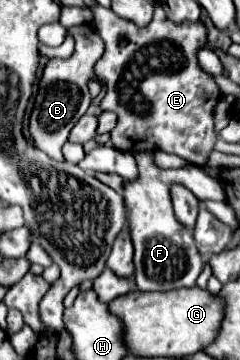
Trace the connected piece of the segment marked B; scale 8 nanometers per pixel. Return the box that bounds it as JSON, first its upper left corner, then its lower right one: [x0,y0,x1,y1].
[29,23,105,161]

